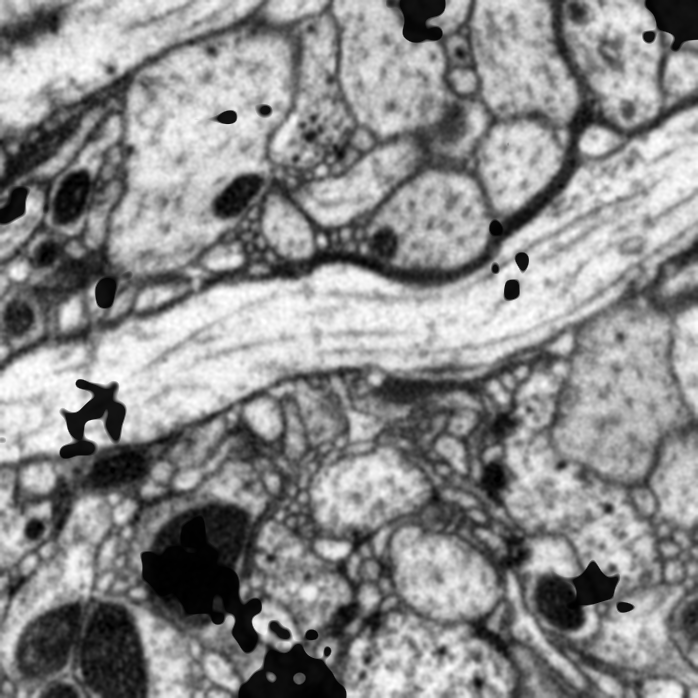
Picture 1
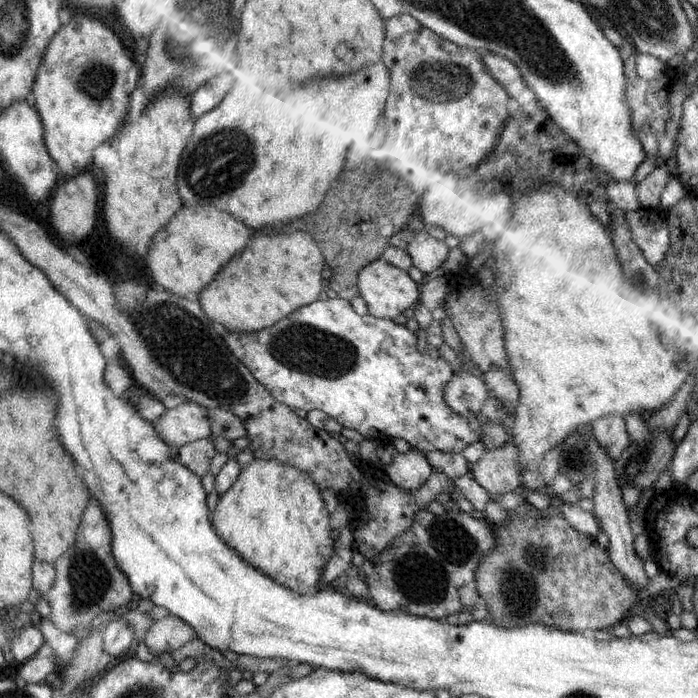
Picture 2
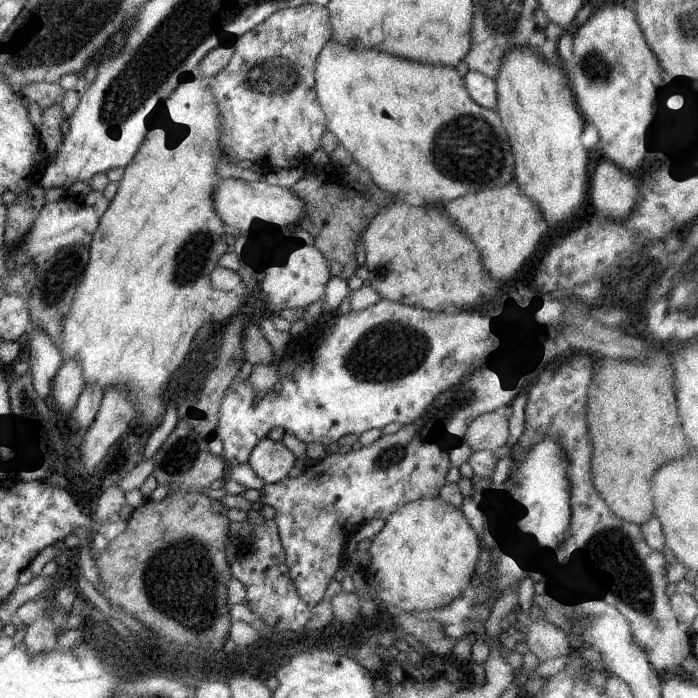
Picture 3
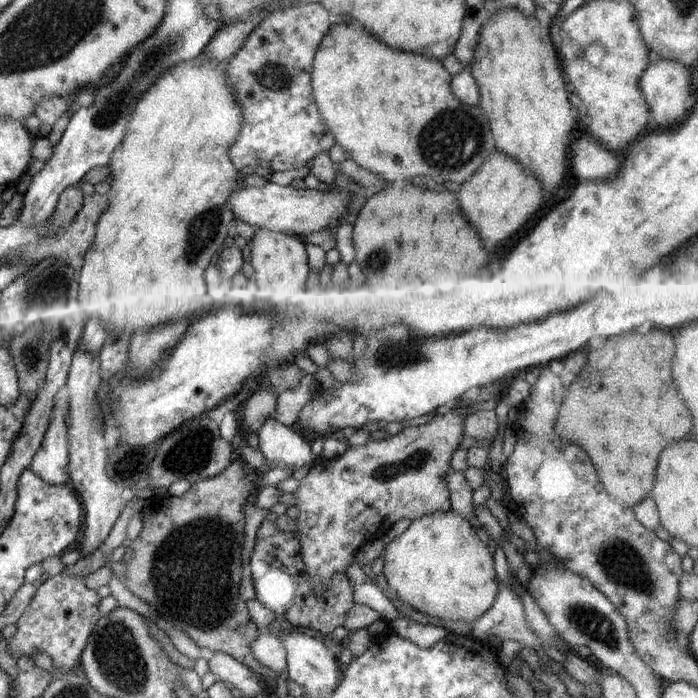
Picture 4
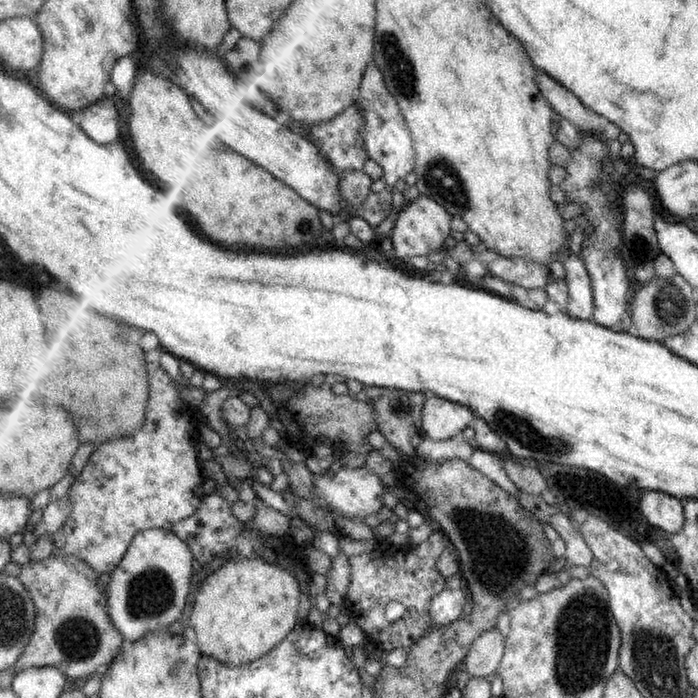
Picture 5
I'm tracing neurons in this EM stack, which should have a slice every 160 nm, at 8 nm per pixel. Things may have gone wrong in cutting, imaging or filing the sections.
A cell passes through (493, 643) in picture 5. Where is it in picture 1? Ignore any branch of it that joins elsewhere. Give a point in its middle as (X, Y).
(224, 674)

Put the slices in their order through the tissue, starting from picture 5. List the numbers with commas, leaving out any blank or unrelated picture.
5, 1, 4, 3, 2

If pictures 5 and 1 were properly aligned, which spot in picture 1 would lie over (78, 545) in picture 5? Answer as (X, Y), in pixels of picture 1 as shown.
(623, 548)

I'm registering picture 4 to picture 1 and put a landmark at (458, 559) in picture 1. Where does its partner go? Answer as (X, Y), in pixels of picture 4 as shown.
(463, 565)

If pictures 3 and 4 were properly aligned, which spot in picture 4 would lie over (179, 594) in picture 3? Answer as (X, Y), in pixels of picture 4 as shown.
(188, 593)

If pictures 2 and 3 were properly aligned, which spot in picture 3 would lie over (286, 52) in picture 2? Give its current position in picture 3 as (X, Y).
(423, 41)

